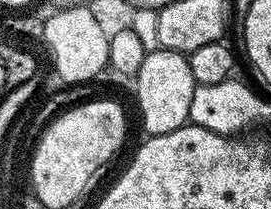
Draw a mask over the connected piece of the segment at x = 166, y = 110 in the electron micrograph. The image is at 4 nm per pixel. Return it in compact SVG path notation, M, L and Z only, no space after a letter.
M154 48L142 60L134 83L136 85L137 105L141 113L141 123L148 136L168 134L190 120L189 108L193 103L193 95L197 84L189 68L188 56L168 49Z

